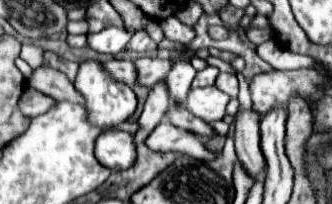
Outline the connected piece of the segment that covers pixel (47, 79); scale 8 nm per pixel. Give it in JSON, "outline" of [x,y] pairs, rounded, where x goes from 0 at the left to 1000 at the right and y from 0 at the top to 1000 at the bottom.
{"outline":[[[133,324],[108,333],[102,363],[84,382],[84,422],[157,471],[163,490],[205,490],[217,510],[253,520],[253,471],[241,471],[241,451],[229,451],[205,373],[175,343],[133,333]]]}

